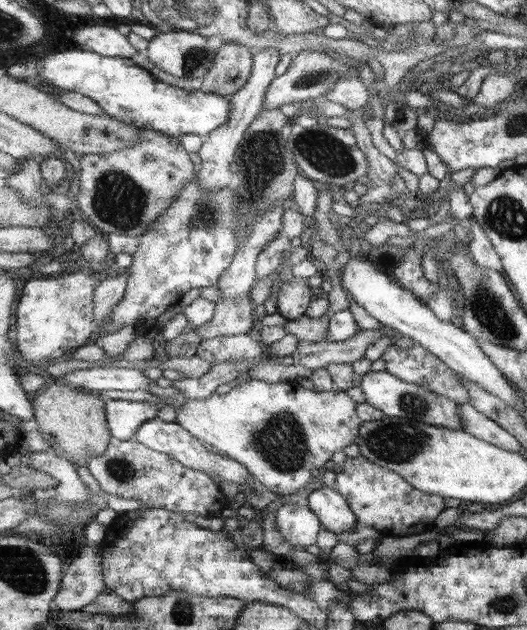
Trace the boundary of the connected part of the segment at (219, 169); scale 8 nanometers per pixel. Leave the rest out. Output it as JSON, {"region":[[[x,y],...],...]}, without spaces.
{"region":[[[267,48],[256,51],[256,56],[253,58],[253,69],[246,86],[231,95],[230,120],[204,138],[201,149],[197,152],[202,160],[197,178],[205,190],[220,190],[233,186],[236,176],[230,170],[230,164],[235,162],[237,150],[240,148],[252,122],[264,110],[268,87],[276,78],[278,62],[280,62],[280,52],[275,49]]]}

